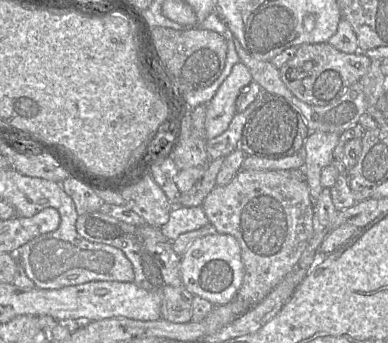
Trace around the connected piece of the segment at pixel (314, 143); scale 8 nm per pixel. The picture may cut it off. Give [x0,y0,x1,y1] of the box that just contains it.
[304,131,340,212]

